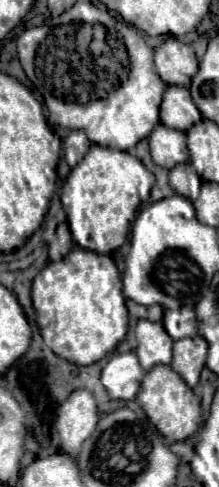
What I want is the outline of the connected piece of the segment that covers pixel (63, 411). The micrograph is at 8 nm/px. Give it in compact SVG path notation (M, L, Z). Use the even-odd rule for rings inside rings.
M74 390L64 404L60 404L56 430L60 436L60 448L70 454L78 456L82 444L92 436L98 424L98 408L92 392L88 390Z

